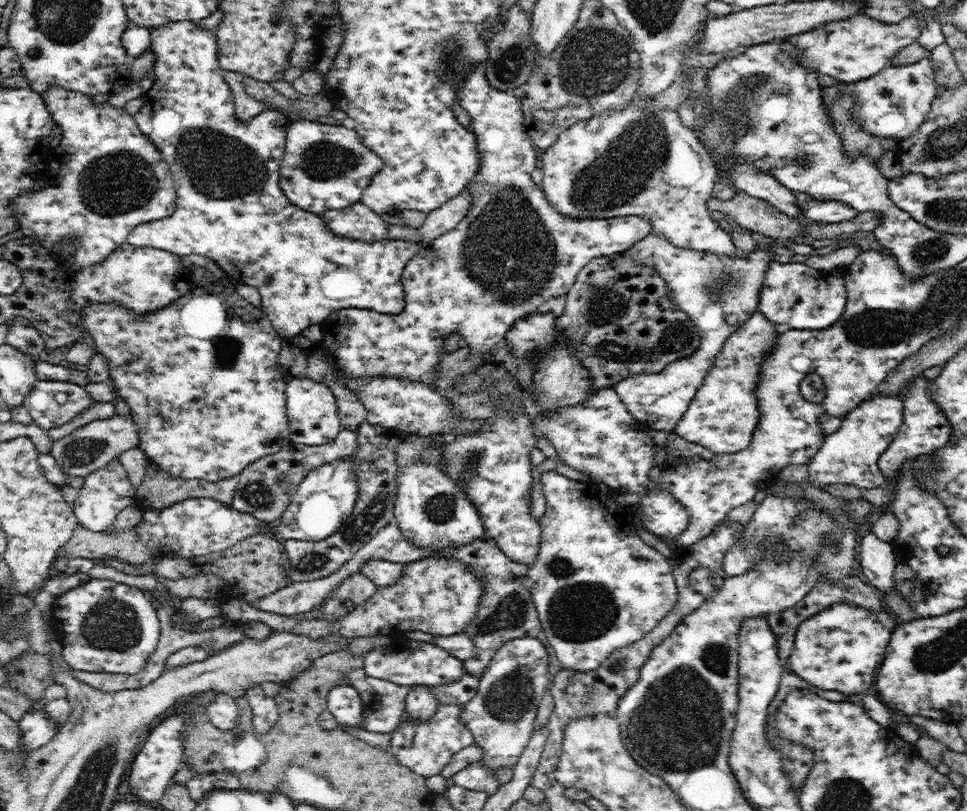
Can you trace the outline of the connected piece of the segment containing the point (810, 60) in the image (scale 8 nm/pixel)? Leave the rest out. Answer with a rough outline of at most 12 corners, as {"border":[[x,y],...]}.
{"border":[[861,11],[788,41],[798,61],[852,83],[919,40],[921,14]]}

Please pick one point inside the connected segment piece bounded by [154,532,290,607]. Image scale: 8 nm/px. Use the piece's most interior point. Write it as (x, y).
(256, 567)

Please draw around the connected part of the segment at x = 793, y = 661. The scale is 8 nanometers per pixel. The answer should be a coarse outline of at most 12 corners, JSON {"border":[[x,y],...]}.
{"border":[[834,604],[785,670],[822,690],[875,683],[897,618]]}

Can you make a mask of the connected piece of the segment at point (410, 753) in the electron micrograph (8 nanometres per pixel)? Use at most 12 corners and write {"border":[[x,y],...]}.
{"border":[[460,704],[426,723],[402,714],[391,753],[426,778],[474,744]]}

